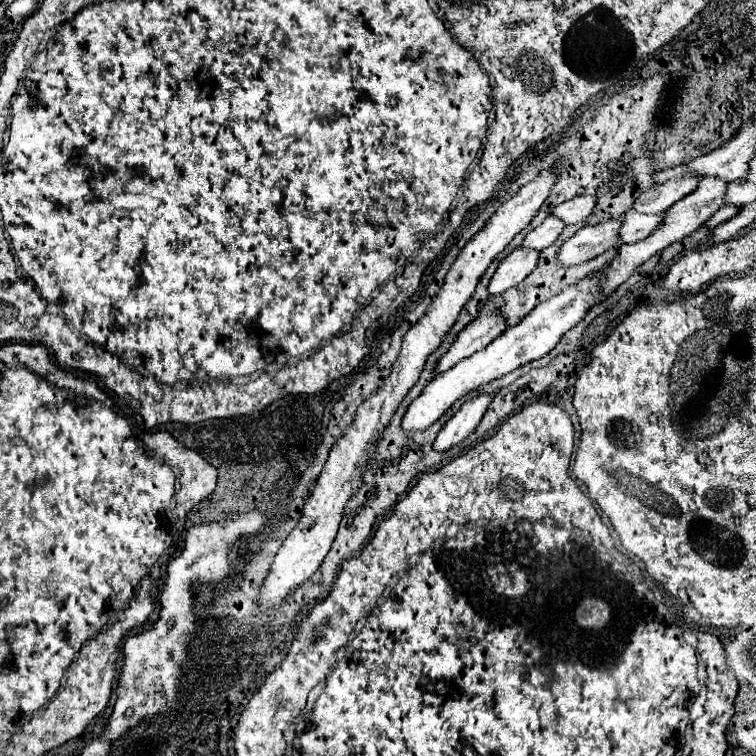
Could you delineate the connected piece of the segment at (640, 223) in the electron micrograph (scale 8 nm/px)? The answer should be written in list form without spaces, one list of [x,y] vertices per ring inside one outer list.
[[[630,209],[624,215],[620,239],[622,243],[638,243],[640,239],[644,239],[644,235],[652,235],[652,231],[660,227],[662,221],[664,221],[664,215],[644,215]]]

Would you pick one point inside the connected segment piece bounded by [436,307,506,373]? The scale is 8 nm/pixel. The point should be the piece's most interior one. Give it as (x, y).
(487, 326)

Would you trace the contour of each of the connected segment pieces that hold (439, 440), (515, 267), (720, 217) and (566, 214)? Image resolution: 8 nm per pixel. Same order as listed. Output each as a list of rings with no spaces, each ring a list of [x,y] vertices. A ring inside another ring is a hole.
[[[478,393],[476,397],[468,399],[442,427],[442,431],[438,433],[434,441],[434,449],[446,451],[450,449],[450,445],[456,445],[462,439],[466,439],[484,417],[484,411],[490,407],[492,399],[494,399],[492,393]]]
[[[526,247],[514,249],[496,269],[488,285],[488,291],[492,295],[502,295],[510,287],[516,287],[524,277],[528,277],[536,269],[538,259],[540,259],[540,251],[532,251]]]
[[[724,205],[722,209],[718,209],[718,211],[712,215],[712,219],[708,219],[708,223],[704,223],[704,227],[706,227],[706,229],[714,229],[714,227],[730,221],[738,211],[740,211],[740,207],[728,207],[728,205]]]
[[[576,195],[576,197],[560,203],[558,207],[554,207],[554,215],[560,217],[564,223],[574,225],[580,221],[586,221],[592,215],[596,203],[598,203],[598,199],[594,195]]]

